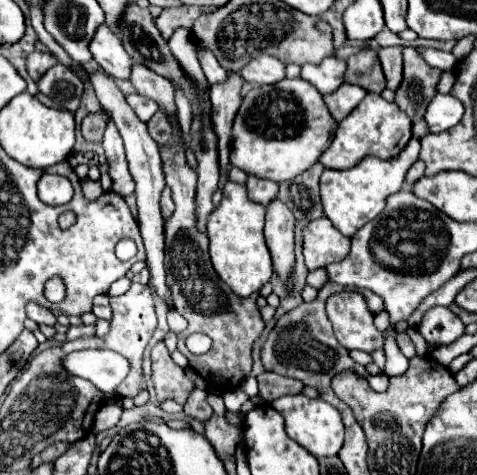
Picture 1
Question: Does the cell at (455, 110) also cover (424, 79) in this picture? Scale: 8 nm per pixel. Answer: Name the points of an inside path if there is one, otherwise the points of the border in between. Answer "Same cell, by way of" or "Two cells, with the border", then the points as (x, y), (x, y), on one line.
Two cells, with the border (429, 133), (425, 121), (425, 113), (428, 109), (428, 106), (430, 105), (430, 102), (432, 101), (432, 98), (437, 93)

